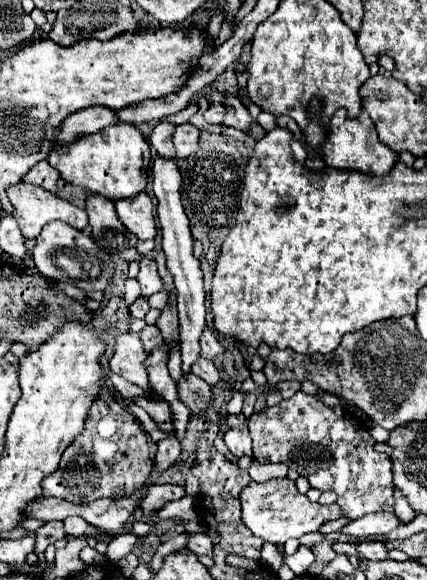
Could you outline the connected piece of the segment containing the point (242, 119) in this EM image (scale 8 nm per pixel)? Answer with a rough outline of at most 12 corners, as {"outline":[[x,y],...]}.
{"outline":[[225,92],[225,126],[251,132],[257,140],[265,130],[253,122],[245,104]]}

